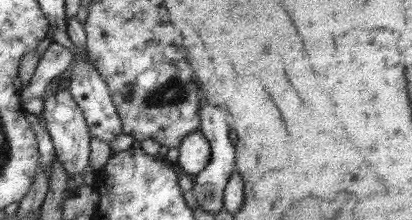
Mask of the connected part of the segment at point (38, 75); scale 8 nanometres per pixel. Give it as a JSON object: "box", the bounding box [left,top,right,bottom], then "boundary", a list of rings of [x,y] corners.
{"box":[21,43,72,103],"boundary":[[[57,43],[49,44],[37,61],[28,85],[21,90],[21,103],[27,103],[29,98],[42,97],[49,82],[63,72],[72,59],[71,52],[67,48]]]}

